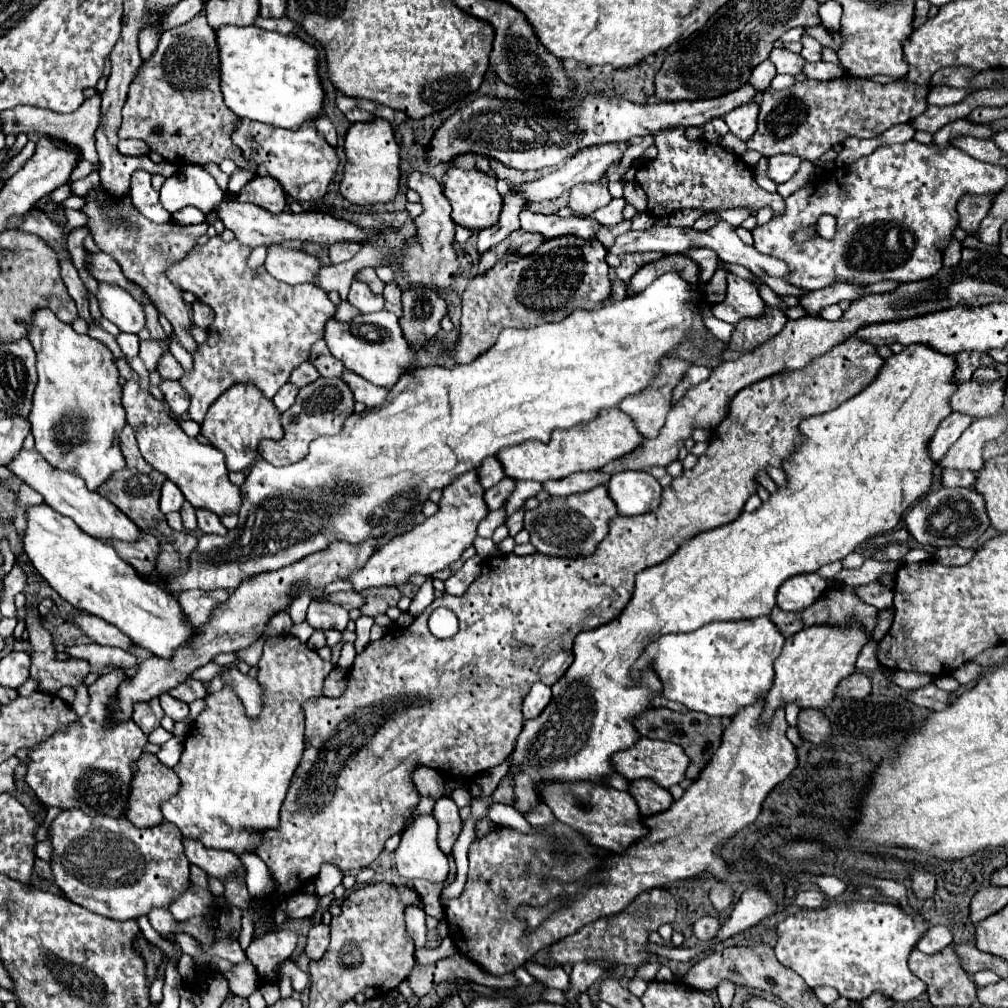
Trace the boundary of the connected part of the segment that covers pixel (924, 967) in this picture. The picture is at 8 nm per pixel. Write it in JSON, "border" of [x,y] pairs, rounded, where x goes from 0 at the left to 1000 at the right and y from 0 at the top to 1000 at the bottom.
{"border":[[[939,938],[936,944],[926,948],[906,942],[902,948],[902,960],[910,970],[914,970],[920,976],[922,992],[926,998],[963,998],[965,994],[969,994],[969,980],[963,968],[955,962],[953,950],[951,946],[947,946],[945,938]]]}

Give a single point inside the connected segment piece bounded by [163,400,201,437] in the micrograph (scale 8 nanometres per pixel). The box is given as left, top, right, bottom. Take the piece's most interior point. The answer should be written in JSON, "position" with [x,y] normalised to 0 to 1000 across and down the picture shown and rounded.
{"position":[188,424]}

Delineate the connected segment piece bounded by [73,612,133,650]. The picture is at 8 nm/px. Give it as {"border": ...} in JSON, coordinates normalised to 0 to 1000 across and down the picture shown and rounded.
{"border":[[[76,607],[72,617],[82,625],[84,631],[88,631],[92,637],[100,639],[100,641],[116,641],[122,645],[130,645],[132,637],[126,629],[122,629],[118,623],[114,623],[112,619],[106,619],[104,615],[84,609],[84,607]]]}

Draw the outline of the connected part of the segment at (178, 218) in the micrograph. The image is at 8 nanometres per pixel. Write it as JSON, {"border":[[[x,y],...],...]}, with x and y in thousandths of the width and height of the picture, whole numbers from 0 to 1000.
{"border":[[[186,204],[182,208],[178,208],[176,212],[170,214],[170,220],[176,224],[189,224],[189,222],[199,222],[203,218],[203,212],[199,212],[199,208]]]}

